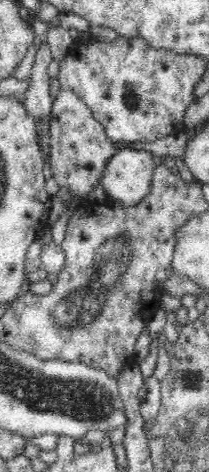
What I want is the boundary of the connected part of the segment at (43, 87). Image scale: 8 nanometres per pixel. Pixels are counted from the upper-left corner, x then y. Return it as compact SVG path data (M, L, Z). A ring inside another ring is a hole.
M42 44L37 51L33 73L28 77L28 88L24 91L24 106L35 124L39 119L48 121L53 99L49 94L51 80L49 80L49 66L52 55L48 44Z

